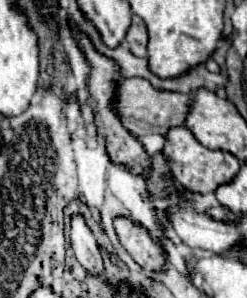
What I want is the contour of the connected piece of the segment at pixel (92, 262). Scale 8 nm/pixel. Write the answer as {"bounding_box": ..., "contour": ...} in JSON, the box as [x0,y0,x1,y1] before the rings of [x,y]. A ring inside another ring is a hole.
{"bounding_box":[70,216,104,276],"contour":[[[74,216],[72,218],[72,232],[70,232],[70,244],[72,250],[78,258],[78,262],[84,266],[84,270],[92,276],[102,276],[104,272],[104,262],[100,256],[100,248],[90,232],[90,228],[86,226],[82,216]]]}

